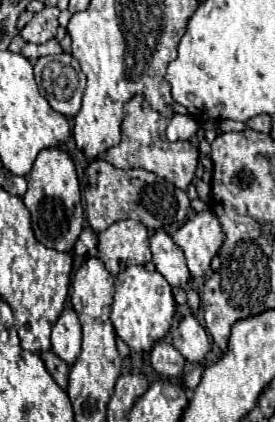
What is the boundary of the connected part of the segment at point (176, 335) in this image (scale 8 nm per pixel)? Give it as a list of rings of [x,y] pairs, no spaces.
[[[193,315],[183,317],[181,323],[171,331],[171,345],[191,363],[203,361],[211,349],[205,329]]]

